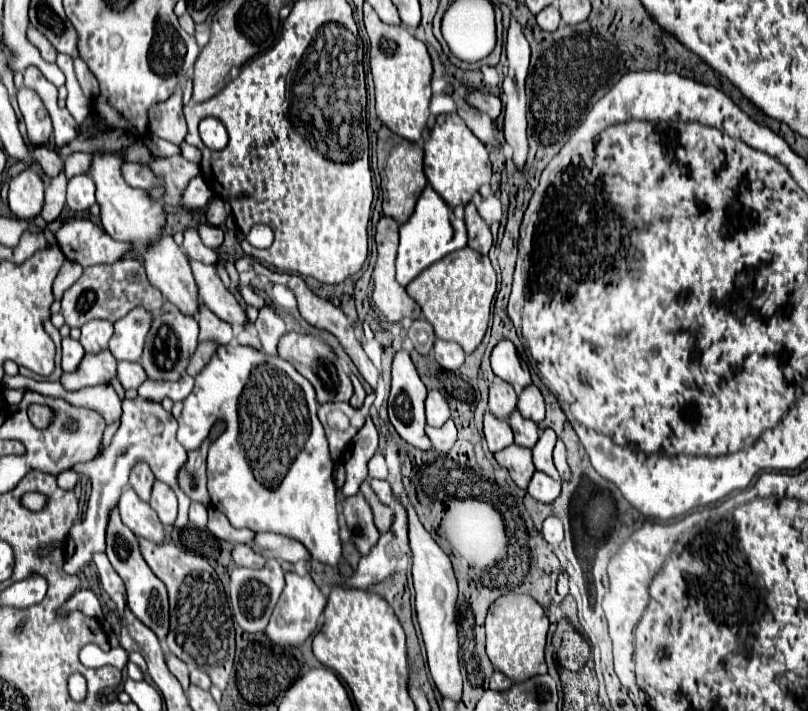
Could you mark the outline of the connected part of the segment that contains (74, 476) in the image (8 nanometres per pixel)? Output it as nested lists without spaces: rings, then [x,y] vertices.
[[[62,471],[62,473],[58,473],[58,487],[60,489],[74,489],[74,485],[76,485],[76,481],[80,479],[78,477],[78,473],[74,473],[74,471]]]

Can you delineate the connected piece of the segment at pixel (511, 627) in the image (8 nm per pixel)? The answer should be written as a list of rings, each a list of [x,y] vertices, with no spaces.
[[[506,593],[498,597],[488,609],[486,617],[486,653],[494,667],[510,677],[514,683],[522,683],[534,675],[548,673],[544,661],[548,633],[548,617],[544,609],[530,597],[518,593]]]

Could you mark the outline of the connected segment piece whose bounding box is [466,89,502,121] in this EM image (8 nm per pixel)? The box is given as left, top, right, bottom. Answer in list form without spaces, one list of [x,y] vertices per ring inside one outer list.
[[[468,89],[466,93],[466,101],[470,107],[486,113],[492,121],[500,115],[502,111],[502,103],[500,103],[500,97],[494,97],[494,95],[488,95],[488,93],[482,93],[478,89]]]

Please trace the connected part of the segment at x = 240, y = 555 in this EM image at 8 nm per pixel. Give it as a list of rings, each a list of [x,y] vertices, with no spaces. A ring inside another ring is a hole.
[[[234,545],[232,559],[238,567],[250,567],[250,569],[262,569],[266,565],[266,559],[254,551],[250,551],[248,545]]]

